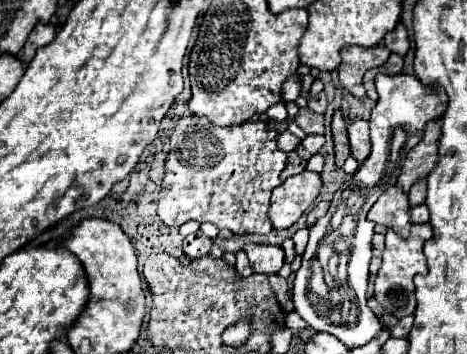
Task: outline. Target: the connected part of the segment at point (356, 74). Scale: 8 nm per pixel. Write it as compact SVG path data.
M344 46L340 50L340 56L342 56L342 64L338 72L340 72L342 86L356 98L362 98L366 96L364 86L362 86L364 72L374 66L382 66L388 60L390 50L386 50L386 46L374 46L374 48Z

